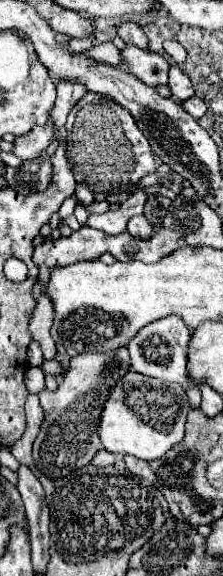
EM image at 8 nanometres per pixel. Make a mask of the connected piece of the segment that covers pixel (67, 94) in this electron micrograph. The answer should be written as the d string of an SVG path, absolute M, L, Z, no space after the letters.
M59 81L57 83L57 99L55 99L55 107L51 111L51 123L53 123L53 129L55 129L55 139L59 143L63 141L61 129L65 127L67 115L83 95L85 95L85 87L77 85L77 83L71 83L71 81L67 81L67 83Z

